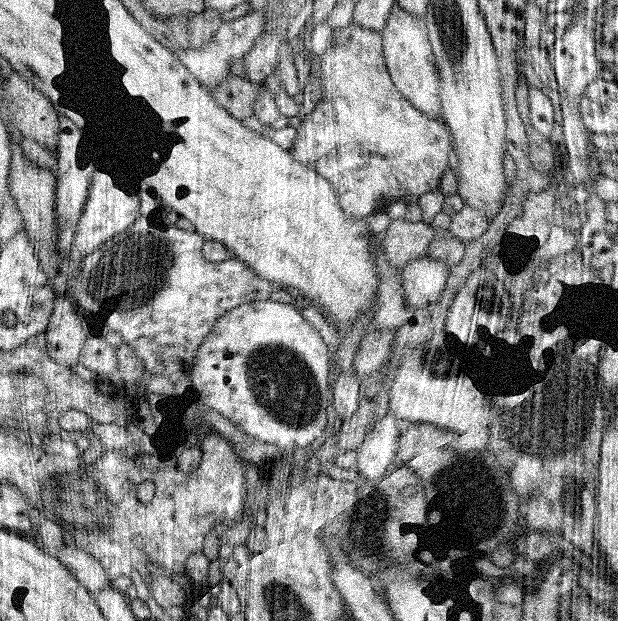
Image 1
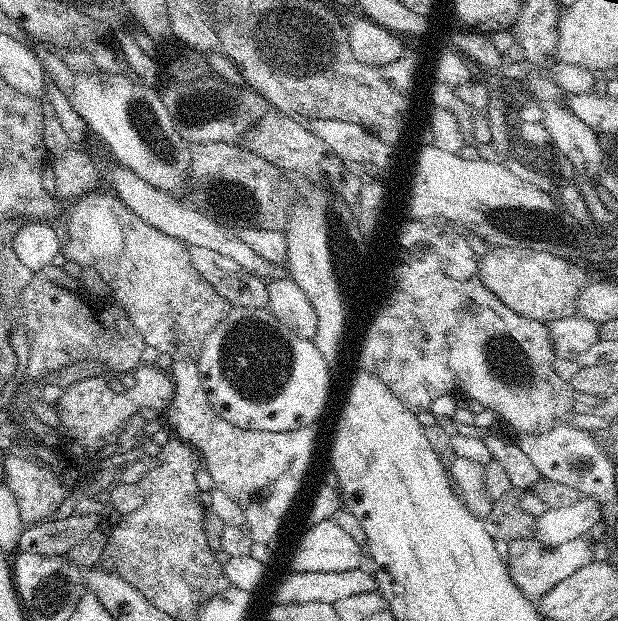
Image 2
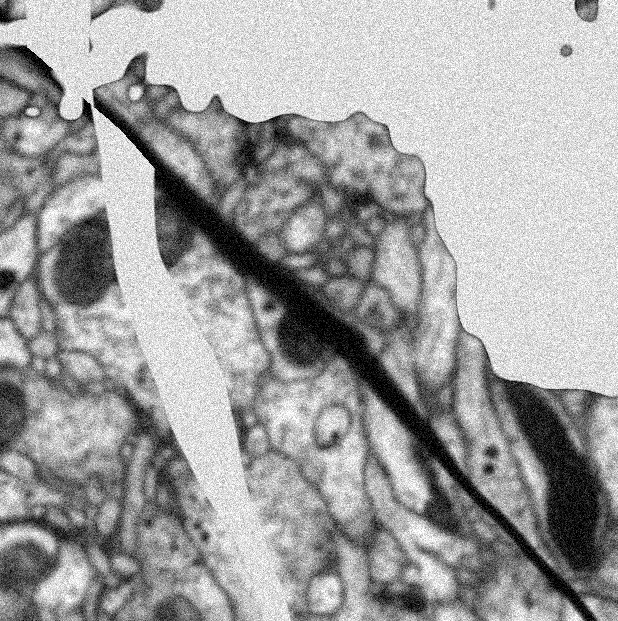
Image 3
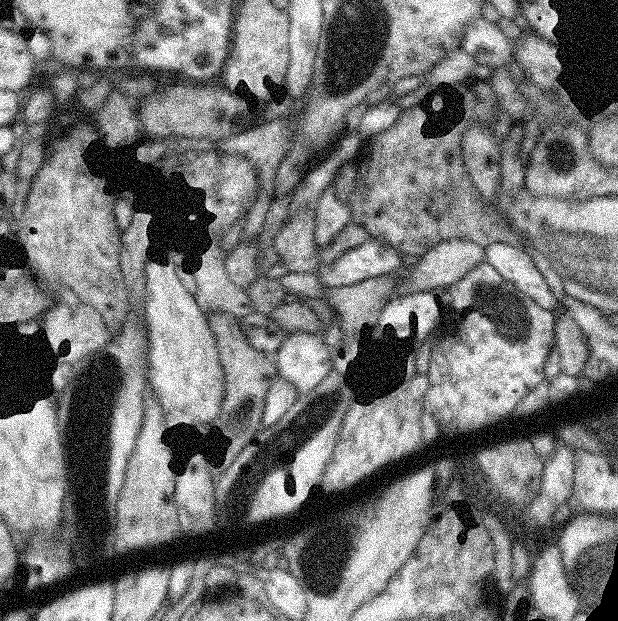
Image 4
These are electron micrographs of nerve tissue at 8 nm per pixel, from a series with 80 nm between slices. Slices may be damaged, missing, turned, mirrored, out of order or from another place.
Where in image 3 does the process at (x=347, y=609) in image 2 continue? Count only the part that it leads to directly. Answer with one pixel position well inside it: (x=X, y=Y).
(x=40, y=127)

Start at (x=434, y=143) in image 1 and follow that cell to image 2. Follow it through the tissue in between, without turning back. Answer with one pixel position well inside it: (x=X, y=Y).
(x=440, y=330)

